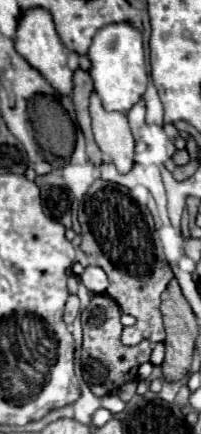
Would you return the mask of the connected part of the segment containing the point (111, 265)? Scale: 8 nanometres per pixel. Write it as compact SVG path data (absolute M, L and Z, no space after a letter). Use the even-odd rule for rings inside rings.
M97 179L81 203L79 223L83 231L81 249L87 255L89 265L101 267L109 277L107 295L117 301L123 313L137 319L133 327L123 327L121 341L125 345L137 345L143 339L153 343L165 341L159 303L161 293L175 275L165 259L159 235L155 233L147 213L143 213L123 187L113 187L107 181Z

